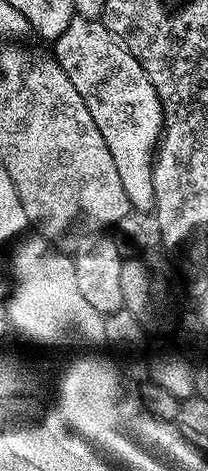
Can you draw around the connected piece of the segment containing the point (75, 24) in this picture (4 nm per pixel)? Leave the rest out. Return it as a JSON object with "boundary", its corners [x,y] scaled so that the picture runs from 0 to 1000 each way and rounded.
{"boundary":[[[351,36],[317,66],[260,85],[260,100],[269,134],[298,138],[317,163],[337,163],[394,214],[413,214],[471,282],[510,291],[510,316],[548,333],[635,448],[726,450],[740,442],[731,340],[750,335],[769,282],[788,276],[788,242],[721,163],[702,163],[683,138],[663,138],[654,123],[481,40]]]}

